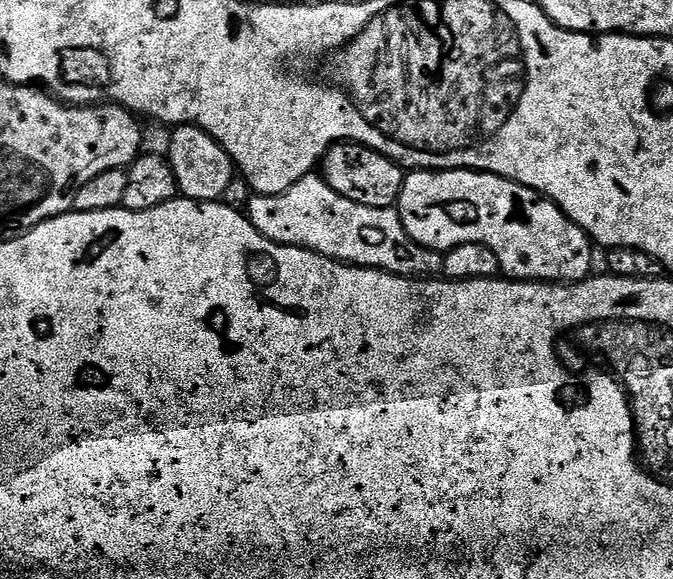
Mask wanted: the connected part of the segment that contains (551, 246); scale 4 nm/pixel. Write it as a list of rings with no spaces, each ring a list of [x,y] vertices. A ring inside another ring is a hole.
[[[454,168],[451,170],[412,170],[404,177],[402,194],[398,201],[398,211],[402,218],[402,226],[406,226],[406,234],[414,243],[422,245],[424,248],[433,248],[435,252],[441,254],[449,252],[451,248],[457,248],[463,244],[485,244],[498,254],[501,273],[505,277],[513,280],[526,280],[529,282],[543,282],[546,284],[577,284],[580,280],[587,280],[593,275],[592,269],[592,248],[593,241],[588,233],[574,223],[556,203],[549,200],[547,196],[542,196],[532,188],[527,188],[521,184],[515,184],[505,176],[495,176],[493,172],[473,172],[467,168]]]

